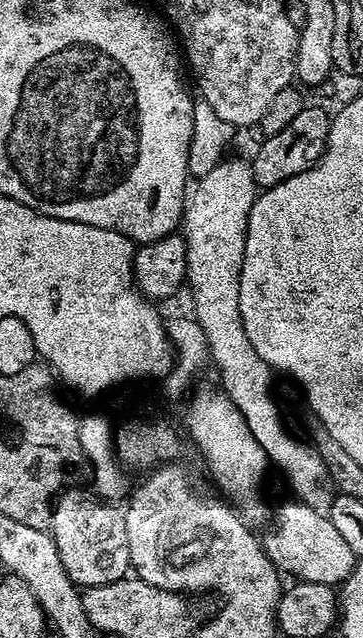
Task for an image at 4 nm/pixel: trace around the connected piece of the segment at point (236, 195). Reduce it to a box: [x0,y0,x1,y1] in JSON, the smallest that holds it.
[181,158,337,516]

